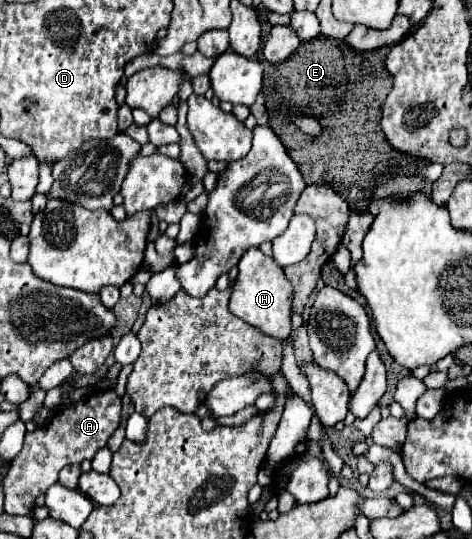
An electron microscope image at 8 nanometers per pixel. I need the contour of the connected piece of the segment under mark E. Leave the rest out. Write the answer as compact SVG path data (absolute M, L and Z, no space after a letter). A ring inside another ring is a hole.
M318 36L310 42L302 42L290 60L286 58L286 62L278 66L262 60L262 94L270 116L268 126L286 146L306 184L326 182L336 188L350 208L358 210L366 210L366 200L370 198L376 178L396 168L400 158L400 152L390 148L380 128L382 104L392 88L392 76L384 66L388 52L390 46L356 52L346 40ZM346 72L366 72L366 76L350 80ZM288 114L312 116L322 122L324 132L320 136L308 136L288 120Z

